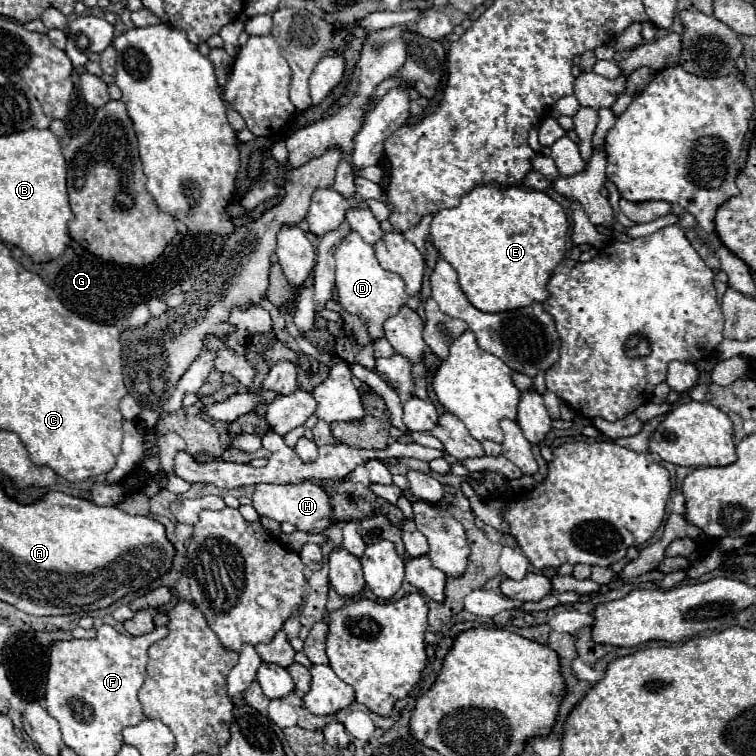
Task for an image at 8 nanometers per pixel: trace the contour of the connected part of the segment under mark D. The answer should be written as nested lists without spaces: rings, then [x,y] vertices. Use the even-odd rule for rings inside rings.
[[[350,231],[348,237],[344,237],[344,241],[334,253],[334,259],[336,259],[336,291],[340,305],[364,319],[370,337],[374,339],[384,337],[382,323],[388,317],[394,317],[400,311],[400,307],[408,301],[402,277],[384,271],[378,259],[374,257],[374,247],[368,245],[356,231]]]

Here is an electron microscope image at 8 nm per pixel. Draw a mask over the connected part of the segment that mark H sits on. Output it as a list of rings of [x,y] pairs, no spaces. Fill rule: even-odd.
[[[304,481],[300,485],[260,483],[260,485],[256,485],[256,491],[252,493],[252,507],[260,515],[266,515],[278,523],[288,521],[288,523],[296,525],[296,529],[302,529],[302,531],[318,531],[320,533],[332,525],[332,521],[330,521],[332,509],[328,503],[328,495],[314,481]]]

